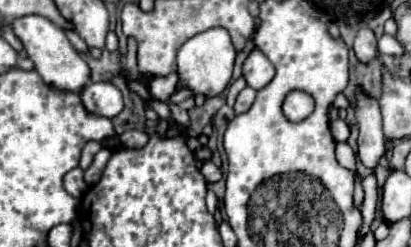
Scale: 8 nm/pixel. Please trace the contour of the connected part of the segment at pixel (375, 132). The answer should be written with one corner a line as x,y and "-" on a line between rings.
362,91
356,93
358,107
356,107
356,119
360,125
358,135
358,159
364,167
376,169
380,163
380,157
384,157
384,133
382,133
382,119
380,119
380,107
372,97
362,95

